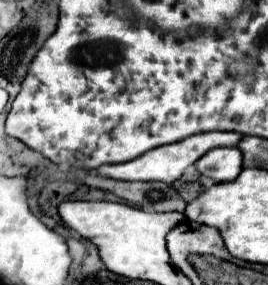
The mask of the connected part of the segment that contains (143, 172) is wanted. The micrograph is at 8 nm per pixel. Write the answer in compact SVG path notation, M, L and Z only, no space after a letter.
M222 131L200 133L200 135L192 135L188 139L182 139L180 143L172 143L168 147L158 147L156 151L146 151L144 155L140 155L132 161L126 161L126 163L120 163L120 165L102 165L102 167L92 169L88 173L96 173L96 175L102 175L102 177L110 177L110 179L122 179L122 181L162 181L162 183L168 183L172 187L174 181L178 181L182 177L184 169L194 165L210 149L234 147L234 145L240 143L240 139L242 139L242 135L234 133L234 131L228 131L228 133L222 133Z

